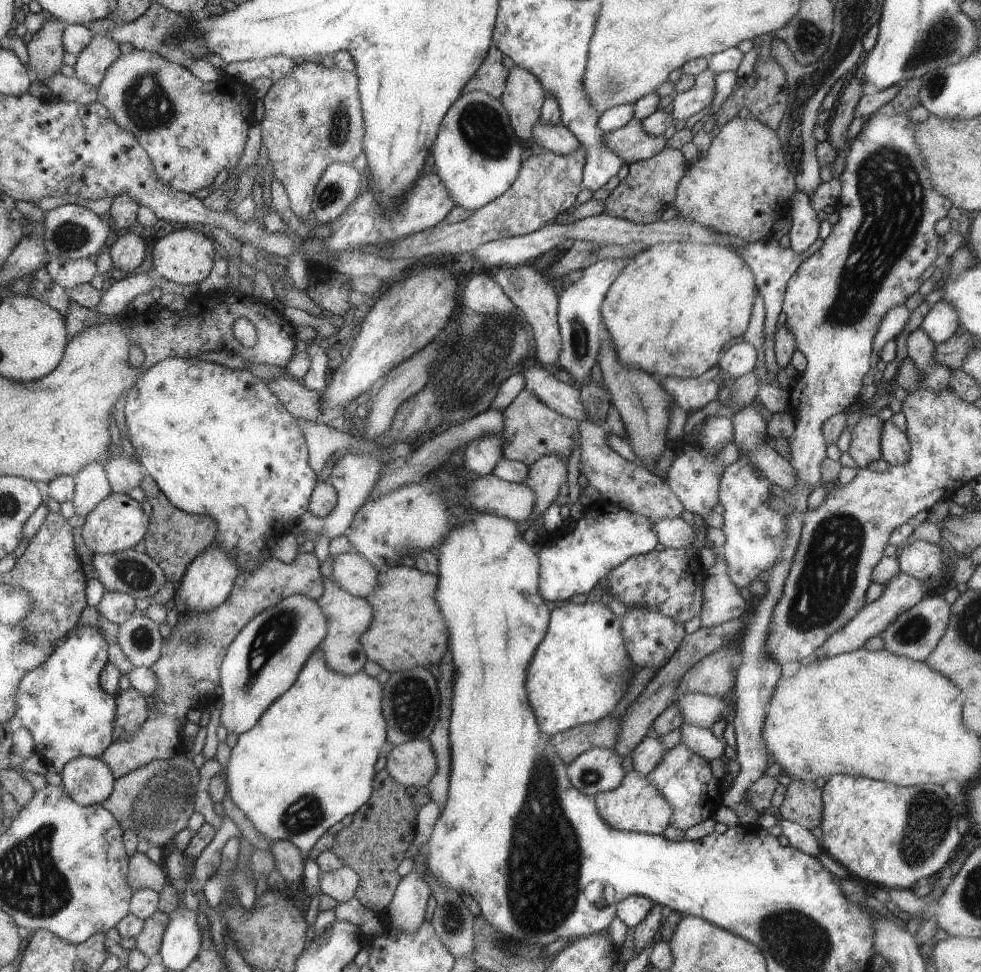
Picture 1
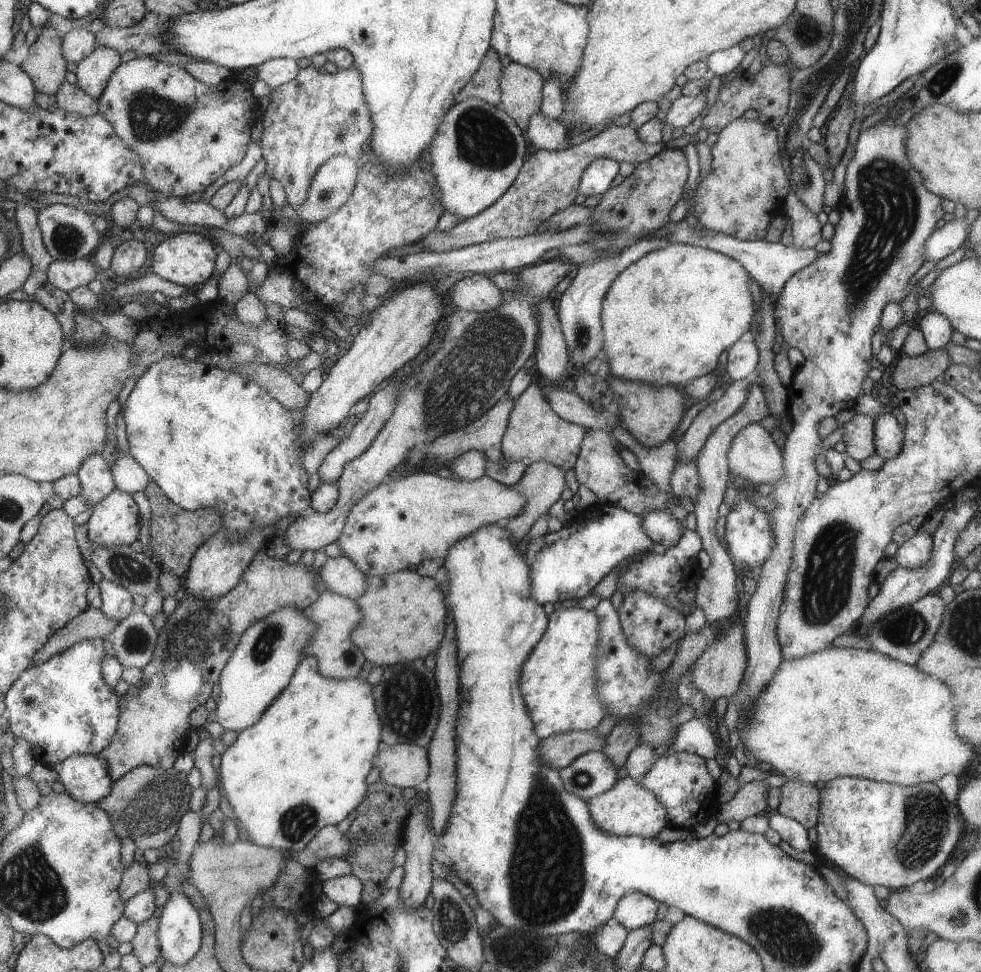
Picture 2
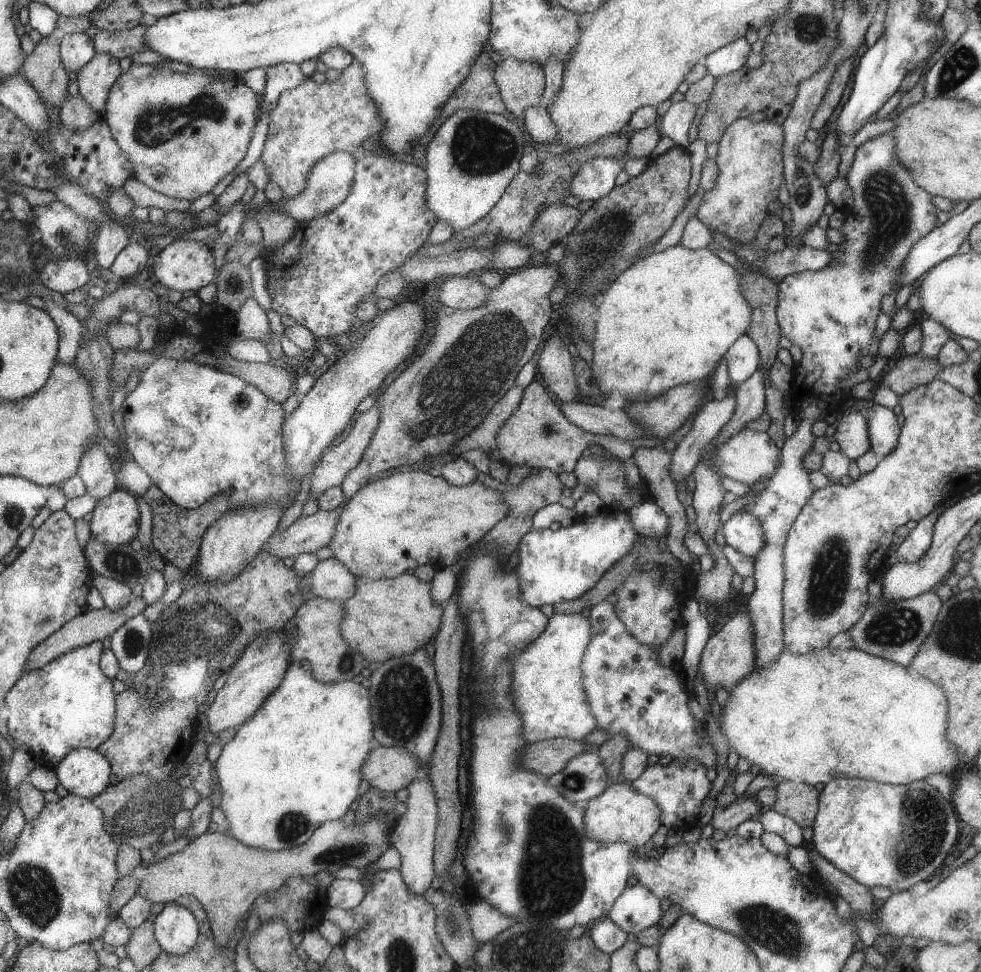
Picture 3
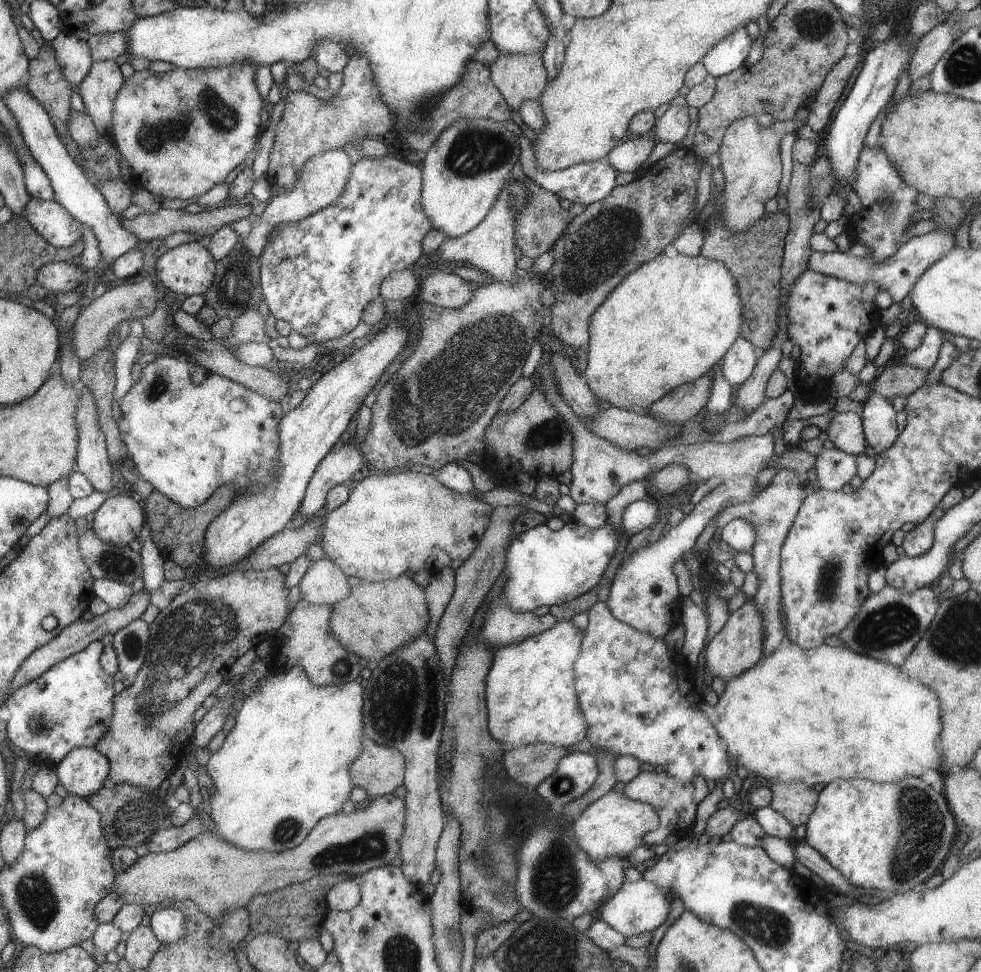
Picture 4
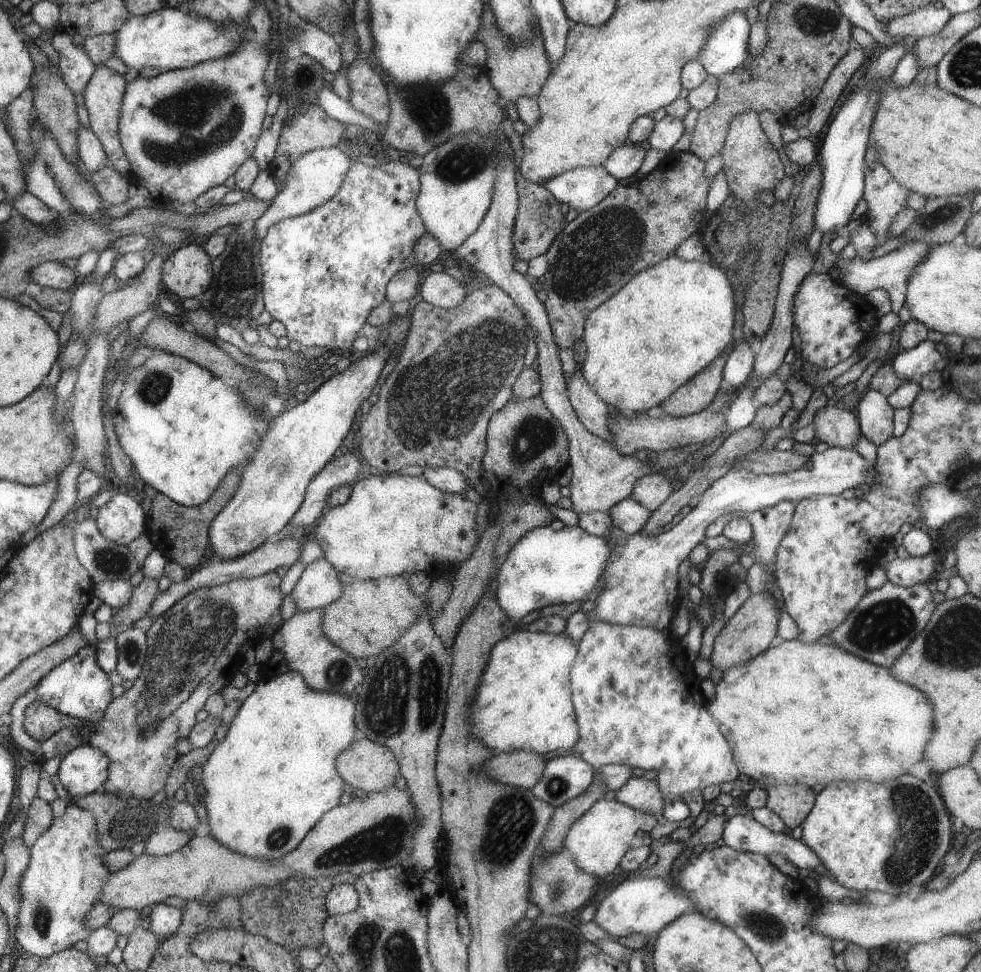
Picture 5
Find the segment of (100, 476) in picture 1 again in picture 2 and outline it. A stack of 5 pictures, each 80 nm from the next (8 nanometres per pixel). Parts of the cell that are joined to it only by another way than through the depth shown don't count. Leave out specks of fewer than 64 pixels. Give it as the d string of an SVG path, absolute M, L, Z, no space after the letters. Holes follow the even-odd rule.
M100 453L91 454L83 462L78 476L82 483L80 496L87 498L87 504L92 508L118 489L113 468L107 464L107 460Z

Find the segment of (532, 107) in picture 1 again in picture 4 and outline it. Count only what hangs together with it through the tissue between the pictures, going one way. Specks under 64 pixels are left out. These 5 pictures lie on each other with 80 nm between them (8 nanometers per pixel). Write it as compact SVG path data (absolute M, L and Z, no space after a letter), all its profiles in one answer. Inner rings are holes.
M500 52L490 69L492 83L502 93L510 110L517 111L526 100L538 101L548 81L541 53Z

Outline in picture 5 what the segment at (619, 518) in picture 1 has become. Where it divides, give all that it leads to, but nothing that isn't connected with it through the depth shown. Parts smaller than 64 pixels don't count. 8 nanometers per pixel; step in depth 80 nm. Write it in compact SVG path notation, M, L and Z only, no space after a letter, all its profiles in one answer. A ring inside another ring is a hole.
M564 526L554 531L535 527L526 532L502 560L493 579L497 581L496 600L511 622L519 622L528 612L547 605L588 600L609 560L610 541L591 535L581 527Z

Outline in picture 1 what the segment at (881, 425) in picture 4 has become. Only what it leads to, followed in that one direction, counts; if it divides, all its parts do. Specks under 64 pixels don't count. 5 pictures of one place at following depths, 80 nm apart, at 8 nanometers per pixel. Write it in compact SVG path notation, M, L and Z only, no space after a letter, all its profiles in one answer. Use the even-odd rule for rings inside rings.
M891 419L882 421L881 459L889 465L904 465L910 455L910 442L904 432L891 423Z

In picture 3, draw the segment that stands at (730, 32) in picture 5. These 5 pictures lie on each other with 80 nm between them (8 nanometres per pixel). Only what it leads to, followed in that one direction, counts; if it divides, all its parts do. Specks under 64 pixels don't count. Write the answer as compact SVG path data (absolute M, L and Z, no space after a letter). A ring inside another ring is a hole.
M739 37L733 42L719 47L716 51L710 52L702 59L707 72L714 78L726 75L743 69L743 62L749 56L749 44L745 42L744 37Z

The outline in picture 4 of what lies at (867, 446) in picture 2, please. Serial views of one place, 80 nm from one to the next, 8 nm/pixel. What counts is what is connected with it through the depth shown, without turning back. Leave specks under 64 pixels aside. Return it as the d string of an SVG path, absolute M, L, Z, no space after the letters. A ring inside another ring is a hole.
M851 411L834 413L828 428L825 430L828 439L835 448L854 457L863 454L867 444L862 417Z

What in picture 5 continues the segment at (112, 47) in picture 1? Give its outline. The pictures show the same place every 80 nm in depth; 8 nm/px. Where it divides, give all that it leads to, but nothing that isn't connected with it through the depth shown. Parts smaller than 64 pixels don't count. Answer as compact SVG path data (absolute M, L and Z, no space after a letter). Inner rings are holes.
M99 65L91 80L85 85L83 96L89 114L90 127L97 133L101 142L103 142L106 153L112 162L111 166L121 171L127 176L128 180L132 181L131 164L129 164L125 147L120 139L121 107L127 85L127 80L119 72L107 66Z

